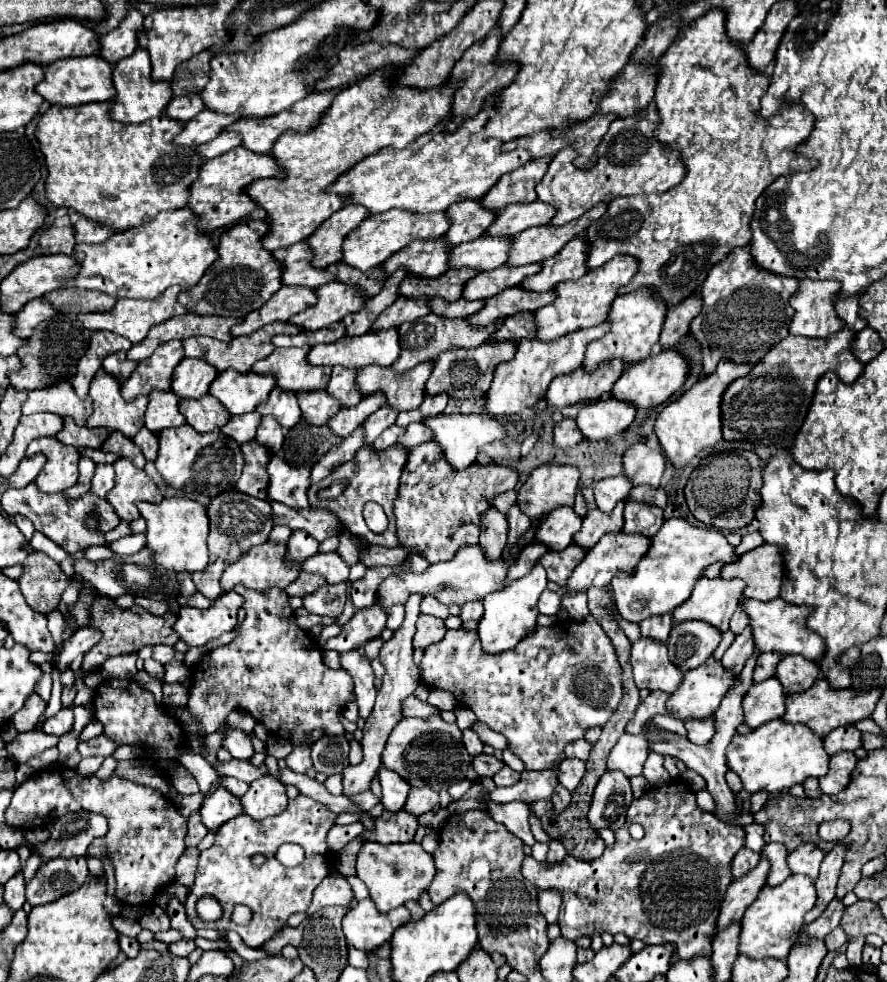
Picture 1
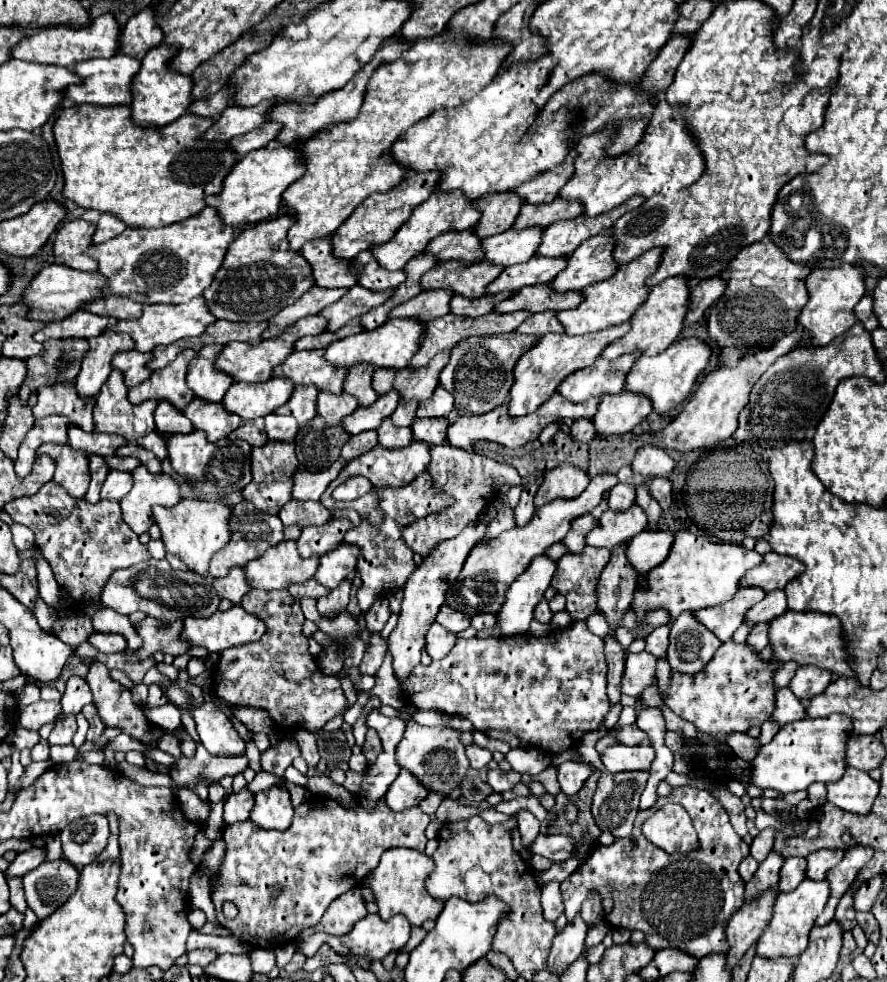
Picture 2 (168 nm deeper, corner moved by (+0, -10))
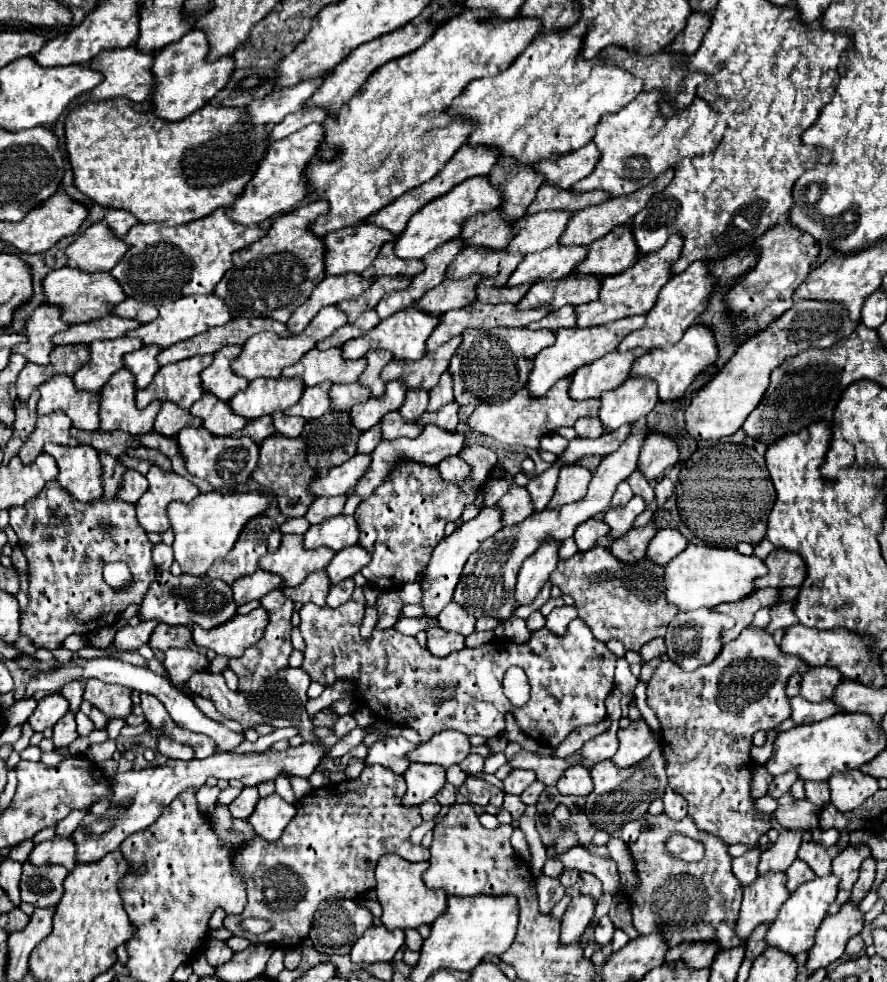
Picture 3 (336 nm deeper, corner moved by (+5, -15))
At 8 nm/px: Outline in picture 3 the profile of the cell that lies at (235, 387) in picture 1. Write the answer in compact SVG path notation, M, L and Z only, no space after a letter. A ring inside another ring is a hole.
M300 377L296 379L254 379L250 381L246 391L240 391L230 399L230 407L234 413L250 419L258 419L262 415L270 415L278 409L288 409L304 393L304 381Z

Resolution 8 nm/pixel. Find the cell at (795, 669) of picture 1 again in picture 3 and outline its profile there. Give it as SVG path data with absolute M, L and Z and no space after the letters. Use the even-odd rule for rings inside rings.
M814 667L802 677L802 691L800 695L812 703L830 699L838 683L842 683L842 673L834 667Z

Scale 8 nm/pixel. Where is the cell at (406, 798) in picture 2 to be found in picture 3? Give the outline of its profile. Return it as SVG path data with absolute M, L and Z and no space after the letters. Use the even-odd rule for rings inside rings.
M412 763L404 773L408 791L404 795L406 807L422 805L424 801L432 799L446 783L444 769L432 763Z

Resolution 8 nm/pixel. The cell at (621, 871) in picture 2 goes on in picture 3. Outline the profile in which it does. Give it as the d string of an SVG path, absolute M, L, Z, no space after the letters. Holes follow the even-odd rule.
M646 815L648 825L642 829L636 843L628 849L634 857L636 873L640 877L640 887L628 897L634 917L634 927L640 935L650 935L658 931L666 937L670 947L676 947L684 941L700 941L700 939L718 939L722 949L746 945L736 933L734 925L738 921L740 901L742 901L742 885L732 873L732 857L728 855L728 847L714 839L714 835L706 835L706 831L698 831L690 817L682 821L672 821L668 815ZM672 833L682 833L686 837L698 839L706 847L706 855L700 863L684 863L672 857L666 851L666 841Z

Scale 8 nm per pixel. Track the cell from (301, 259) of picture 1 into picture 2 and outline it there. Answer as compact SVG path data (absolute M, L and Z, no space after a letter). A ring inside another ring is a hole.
M319 238L307 242L299 254L309 262L319 288L351 288L355 286L355 272L351 272L349 262L339 262L331 256L329 238Z

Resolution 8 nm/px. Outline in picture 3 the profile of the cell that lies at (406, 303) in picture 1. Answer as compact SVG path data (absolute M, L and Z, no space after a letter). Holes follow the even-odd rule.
M470 275L464 279L444 279L438 287L430 289L424 293L422 299L418 299L412 307L432 313L432 315L442 315L450 309L466 307L474 301L476 297L476 287L482 281L482 275Z

